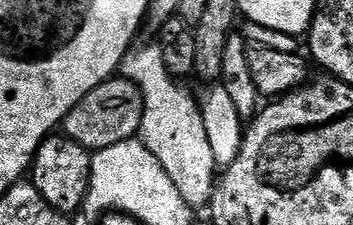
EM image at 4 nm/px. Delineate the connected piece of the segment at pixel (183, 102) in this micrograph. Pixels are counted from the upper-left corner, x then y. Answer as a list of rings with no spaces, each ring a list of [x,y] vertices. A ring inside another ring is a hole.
[[[156,42],[146,47],[134,46],[121,62],[119,71],[139,88],[143,97],[143,121],[139,132],[141,142],[155,155],[155,161],[163,165],[167,177],[175,181],[175,189],[179,189],[189,207],[208,208],[219,165],[215,161],[215,153],[211,153],[211,141],[207,141],[207,129],[201,120],[198,100],[192,99],[177,84],[180,82],[167,73],[163,53]]]

